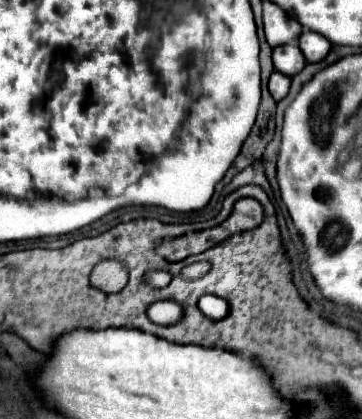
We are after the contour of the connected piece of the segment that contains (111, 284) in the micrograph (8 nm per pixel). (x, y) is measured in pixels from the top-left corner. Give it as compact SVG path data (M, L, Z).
M106 259L106 263L98 263L90 275L92 287L104 293L118 293L126 285L126 269L120 263Z

